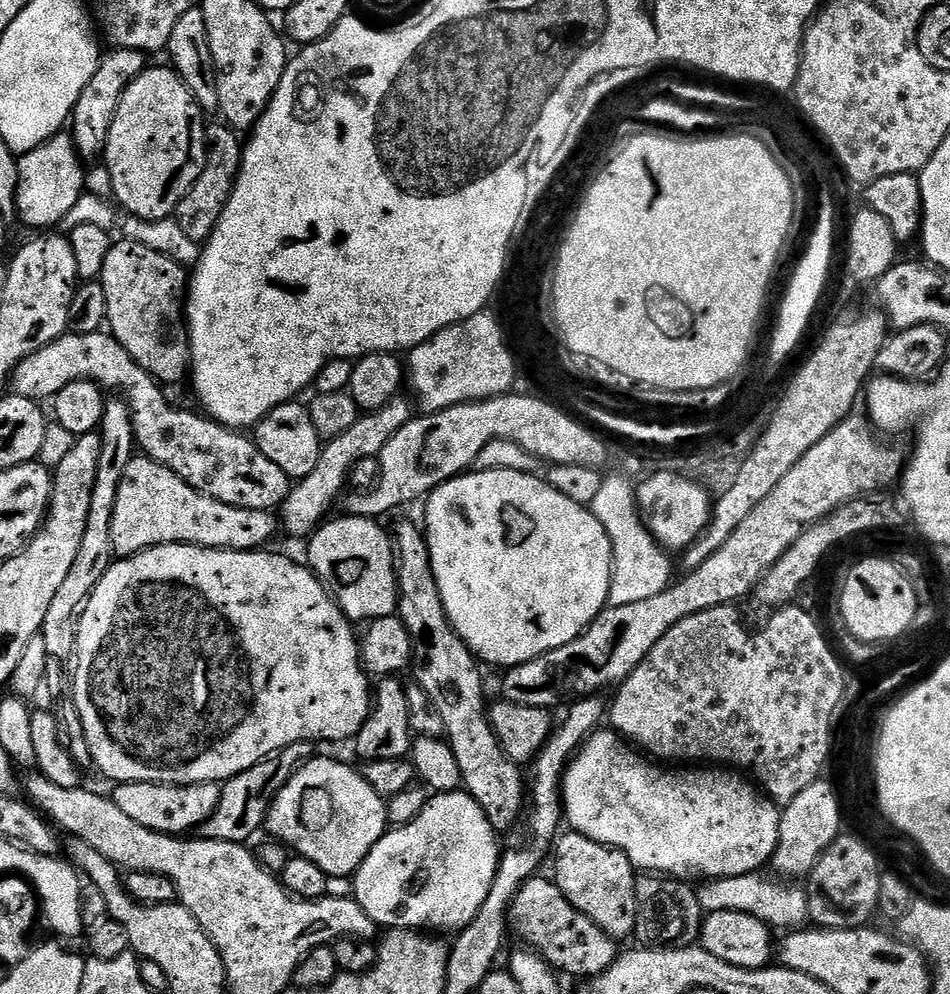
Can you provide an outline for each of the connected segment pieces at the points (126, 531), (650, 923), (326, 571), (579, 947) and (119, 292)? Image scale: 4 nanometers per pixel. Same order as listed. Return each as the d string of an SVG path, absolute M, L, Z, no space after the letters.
M137 454L132 457L130 466L126 466L126 474L122 478L122 486L118 486L118 502L114 502L114 518L110 526L112 551L117 557L127 558L144 552L147 548L157 548L163 544L196 544L200 548L222 548L233 552L254 552L263 549L276 536L278 520L269 510L246 510L235 508L226 502L218 502L218 498L210 498L202 494L194 486L190 486L174 470L162 466L149 456Z
M644 874L636 881L636 931L634 940L645 948L690 948L700 939L706 915L696 897L697 889L679 878Z
M341 515L341 520L329 519L312 533L308 544L307 567L316 573L325 588L336 599L336 605L353 622L371 622L378 618L393 615L396 610L396 556L392 552L392 537L379 528L376 520L367 520L361 516Z
M551 879L527 880L518 890L512 907L508 909L508 923L513 933L521 936L523 943L537 952L542 959L556 969L557 973L568 976L584 976L591 978L600 976L618 955L617 941L613 940L586 914L576 911L574 906L558 890L558 886Z
M120 238L106 254L98 282L106 290L107 327L126 354L161 385L185 383L192 362L185 316L190 276L185 265L158 250Z

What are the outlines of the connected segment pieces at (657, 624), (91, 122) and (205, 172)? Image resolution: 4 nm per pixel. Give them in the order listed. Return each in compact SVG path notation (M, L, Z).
M853 414L846 417L842 423L834 426L834 430L830 430L830 434L826 434L826 438L822 438L822 442L818 442L818 446L810 446L810 450L802 454L794 470L790 470L790 474L786 474L786 478L782 478L782 482L778 482L778 486L774 486L774 490L770 490L770 494L766 494L766 498L762 498L762 502L758 502L758 506L750 510L750 515L743 520L742 526L738 526L738 530L734 530L734 534L730 534L730 538L726 538L726 542L722 542L722 546L714 550L714 554L710 554L710 558L706 558L706 562L702 562L698 570L683 575L682 580L677 579L669 584L666 590L662 590L662 594L654 594L654 598L630 602L630 606L605 607L587 630L580 633L578 638L566 642L566 646L550 648L546 654L534 656L530 662L509 667L504 676L503 699L518 706L556 710L559 704L568 706L581 698L603 693L603 688L611 689L619 685L638 667L642 658L646 658L646 654L654 650L658 638L662 638L662 634L666 634L670 626L678 626L682 618L690 618L690 614L698 614L702 610L723 604L735 605L736 600L755 589L762 577L778 562L778 558L782 558L782 554L786 554L786 550L790 550L797 538L817 520L826 519L831 512L865 494L879 493L876 492L879 488L884 488L895 480L897 483L906 467L906 452L896 444L883 444L879 440L881 437L877 429L863 415L860 416Z
M112 48L109 53L109 56L108 53L101 55L98 70L94 78L86 82L86 90L82 90L70 117L70 135L77 152L84 158L99 157L103 153L110 138L110 126L114 122L118 102L122 102L122 94L126 94L126 86L130 86L130 82L134 82L134 78L138 78L138 74L146 67L145 53L138 50Z
M223 122L209 123L206 128L206 155L204 169L198 174L198 182L190 186L186 198L178 202L175 219L183 233L191 242L203 245L214 234L218 226L218 218L222 218L222 210L226 210L226 202L230 202L230 194L236 185L240 173L240 163L244 157L244 144L237 133Z

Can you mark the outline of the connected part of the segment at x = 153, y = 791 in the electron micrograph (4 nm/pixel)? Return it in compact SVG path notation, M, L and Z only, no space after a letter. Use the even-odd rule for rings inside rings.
M130 782L116 784L110 799L134 822L146 826L146 830L161 832L167 836L184 836L199 829L207 822L218 806L220 784L155 784L154 782Z

